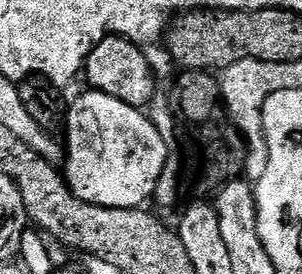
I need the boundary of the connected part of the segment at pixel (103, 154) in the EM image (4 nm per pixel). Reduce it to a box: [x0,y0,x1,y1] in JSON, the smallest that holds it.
[67,89,168,209]

